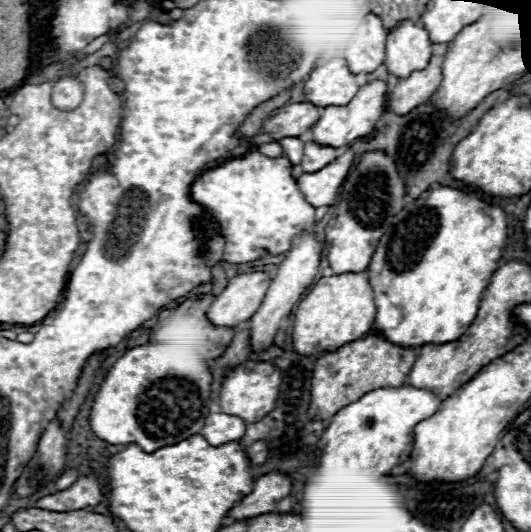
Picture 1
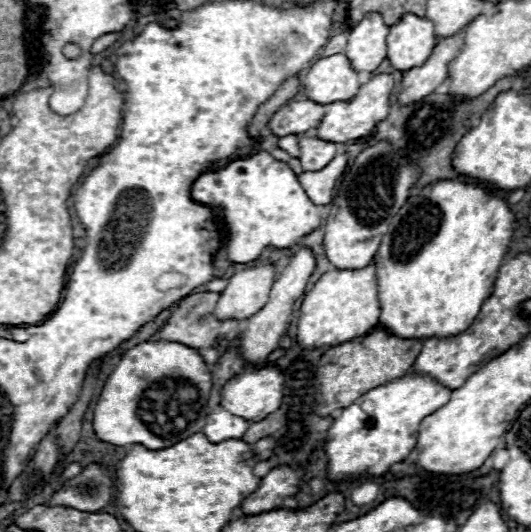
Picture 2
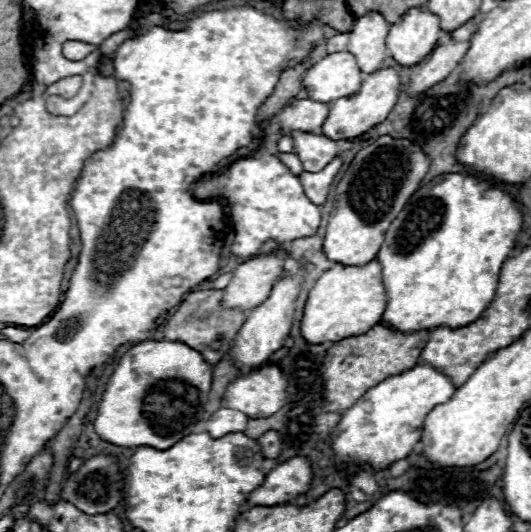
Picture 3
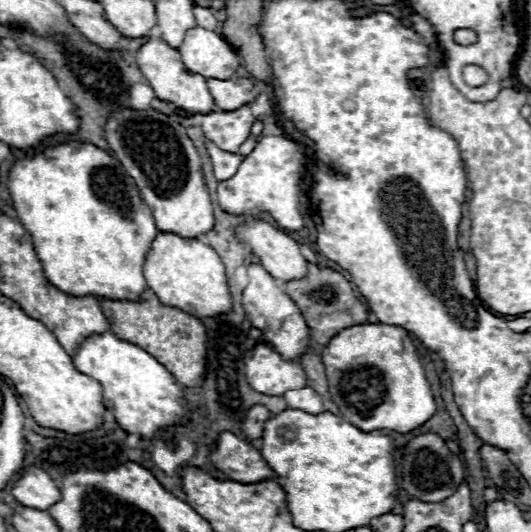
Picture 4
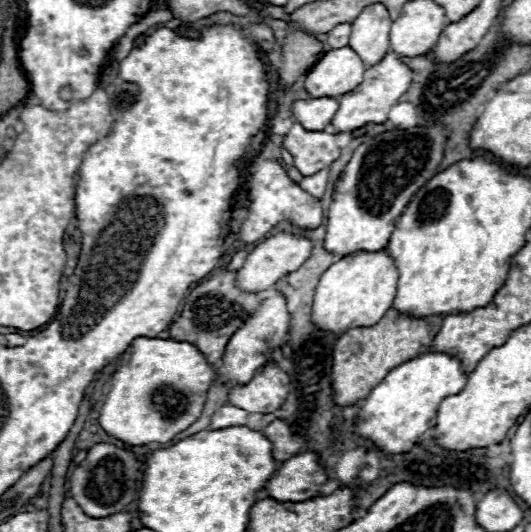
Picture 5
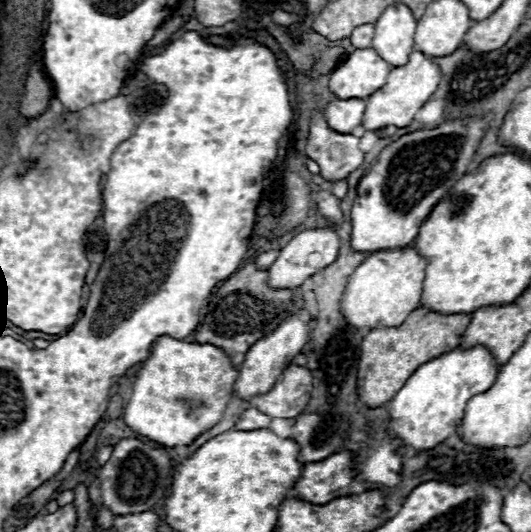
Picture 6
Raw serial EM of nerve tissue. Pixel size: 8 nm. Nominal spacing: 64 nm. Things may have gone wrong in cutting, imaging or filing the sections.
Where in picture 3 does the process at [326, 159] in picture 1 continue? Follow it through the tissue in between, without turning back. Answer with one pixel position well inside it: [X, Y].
[316, 151]

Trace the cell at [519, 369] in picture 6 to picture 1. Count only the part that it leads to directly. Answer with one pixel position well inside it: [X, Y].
[455, 444]

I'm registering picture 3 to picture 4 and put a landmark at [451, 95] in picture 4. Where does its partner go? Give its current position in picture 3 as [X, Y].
[90, 109]

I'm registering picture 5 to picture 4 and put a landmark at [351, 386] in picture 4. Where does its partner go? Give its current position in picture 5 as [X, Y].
[181, 403]

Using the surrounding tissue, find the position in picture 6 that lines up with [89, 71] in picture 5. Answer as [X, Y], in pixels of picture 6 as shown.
[113, 73]

